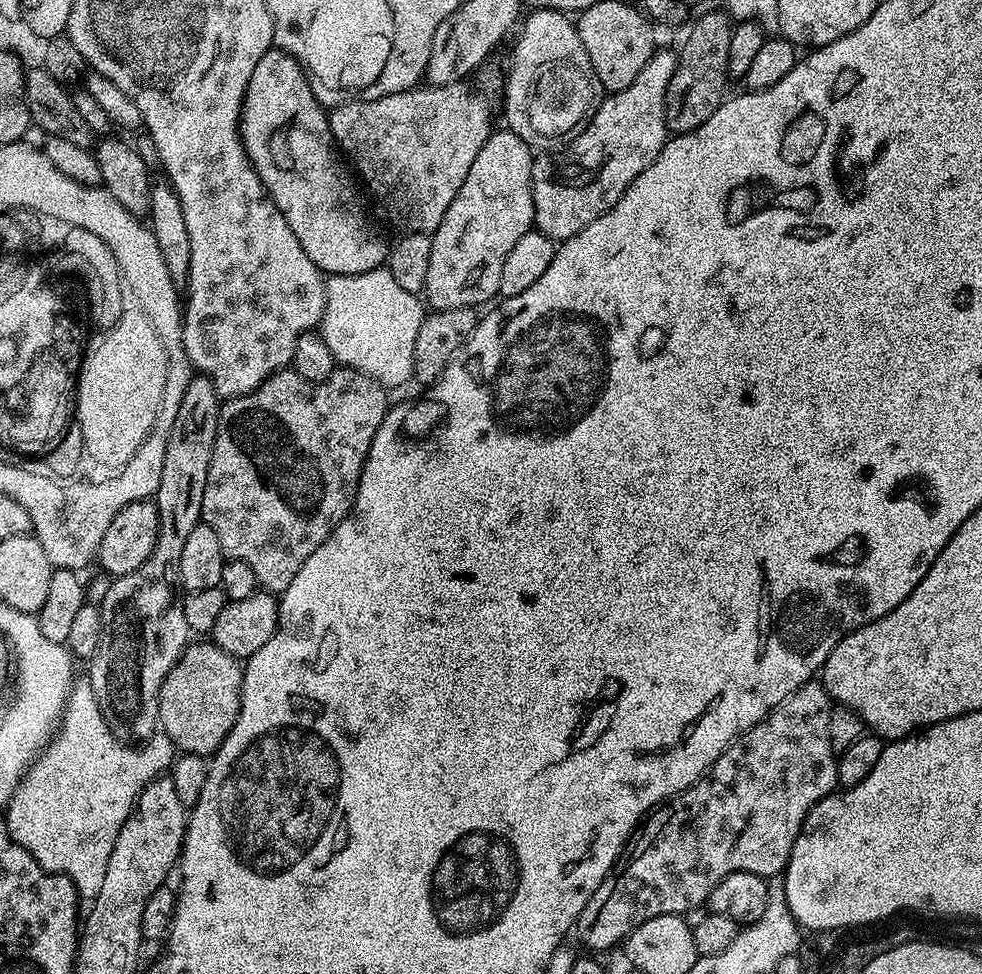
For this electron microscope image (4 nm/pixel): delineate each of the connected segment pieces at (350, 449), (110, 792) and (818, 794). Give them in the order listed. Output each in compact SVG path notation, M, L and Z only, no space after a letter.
M337 366L324 381L308 381L300 377L293 370L276 372L270 378L258 386L250 394L233 396L225 399L220 405L218 414L218 434L214 438L214 454L210 458L210 470L206 474L206 490L202 493L202 514L200 519L210 530L214 530L218 537L218 543L222 546L222 554L225 560L237 560L246 562L254 570L254 578L261 589L273 594L282 594L290 582L294 582L294 574L302 570L302 562L326 542L326 538L336 529L338 522L348 516L352 503L358 490L358 482L362 478L362 470L366 458L370 454L370 442L374 442L374 434L378 434L378 426L382 426L382 418L388 413L390 407L389 393L383 384L379 384L374 378L362 374L353 368Z
M77 679L68 701L64 703L64 715L60 717L54 735L44 751L32 761L32 767L24 773L12 801L6 806L12 841L27 850L48 872L61 872L72 879L85 901L95 900L106 879L106 866L110 863L110 850L114 850L118 830L122 830L126 818L136 807L136 799L144 787L150 781L163 777L171 769L177 755L177 748L163 734L149 736L142 746L133 746L117 736L108 727L102 710L98 710L94 690L87 679Z
M819 679L809 680L785 698L773 712L766 714L766 718L736 737L698 782L659 805L643 821L628 865L617 867L608 875L602 886L594 890L590 902L586 902L582 914L576 919L575 935L580 935L586 947L593 948L588 950L604 952L616 943L617 947L627 940L632 931L642 926L642 922L655 916L688 914L699 904L707 905L714 886L735 871L748 871L750 876L765 878L776 878L783 873L808 811L838 788L838 754L830 746L830 710L833 703Z

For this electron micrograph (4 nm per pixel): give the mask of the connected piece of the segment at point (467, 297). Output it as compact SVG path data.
M507 130L493 131L486 138L482 150L478 150L478 158L470 165L470 174L466 174L466 182L462 182L462 190L450 202L450 210L442 218L442 222L431 233L432 249L430 250L430 270L426 270L426 286L423 295L428 296L427 303L433 309L471 308L481 306L500 291L502 282L502 265L506 263L506 254L514 250L514 242L522 238L522 234L534 228L534 198L532 197L532 161L534 149L518 134Z

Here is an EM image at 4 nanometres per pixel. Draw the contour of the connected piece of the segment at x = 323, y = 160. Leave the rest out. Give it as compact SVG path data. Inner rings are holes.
M273 46L269 48L266 54L262 54L262 59L259 60L258 66L254 66L254 74L250 74L250 82L246 86L246 94L244 95L242 110L240 111L240 140L244 144L246 154L258 174L262 186L268 192L268 197L275 202L278 206L278 210L282 210L286 222L290 222L290 230L294 230L294 238L298 238L298 242L302 242L302 250L306 250L306 254L310 254L310 262L314 262L314 266L318 266L321 273L327 274L328 276L362 274L363 272L369 272L370 270L381 267L381 265L387 261L390 251L389 241L384 241L383 238L380 237L379 230L376 229L375 222L368 220L368 212L364 209L363 202L360 201L361 189L358 187L353 173L346 167L343 159L340 159L341 161L336 160L336 156L338 157L338 145L332 138L332 131L328 125L328 112L326 111L325 105L318 102L318 98L312 89L312 81L308 79L307 72L305 72L304 67L302 67L289 52L283 52L281 48Z

